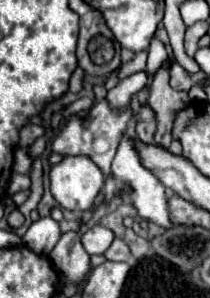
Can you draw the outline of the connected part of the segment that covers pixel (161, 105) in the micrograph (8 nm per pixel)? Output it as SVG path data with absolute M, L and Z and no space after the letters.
M162 69L154 75L152 91L150 91L150 107L154 113L156 121L156 133L154 133L154 143L158 147L168 149L172 143L172 119L180 107L188 105L188 93L172 89L168 85L168 69Z

